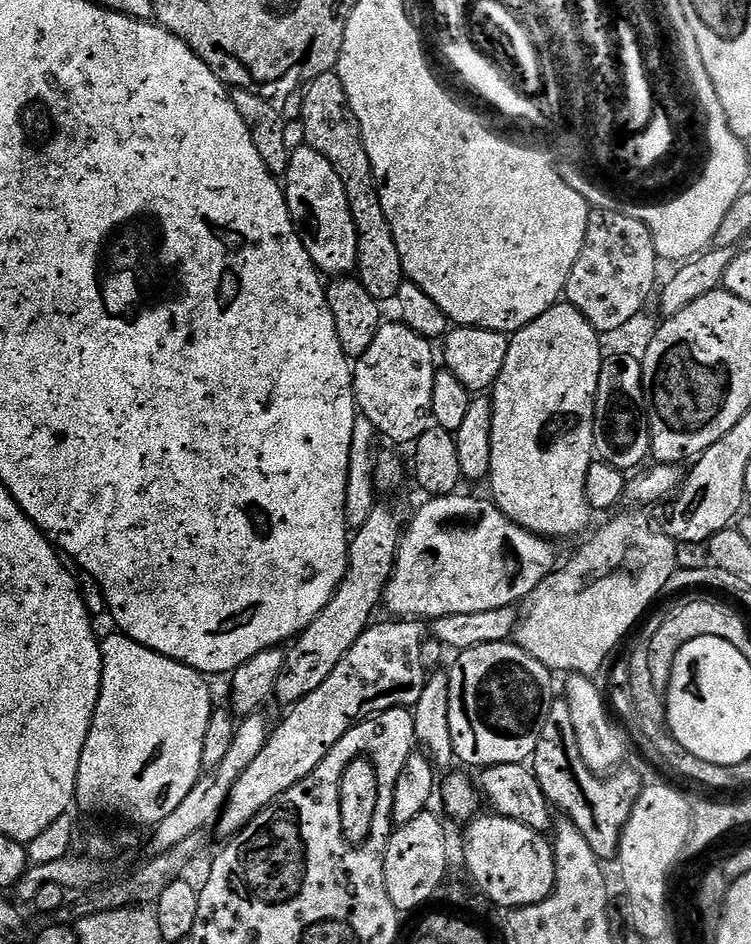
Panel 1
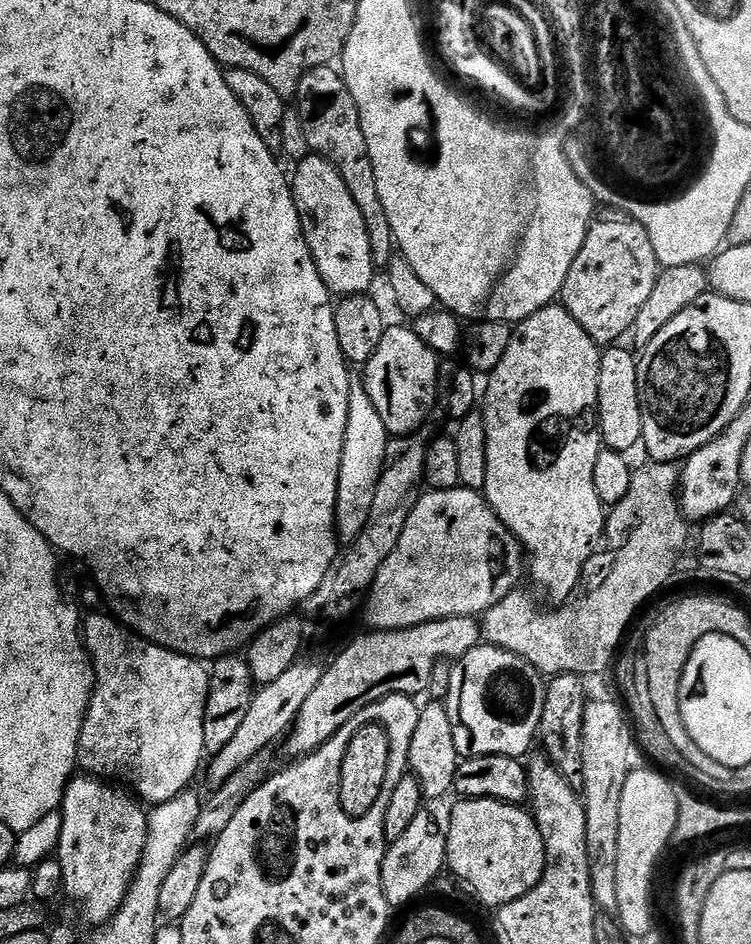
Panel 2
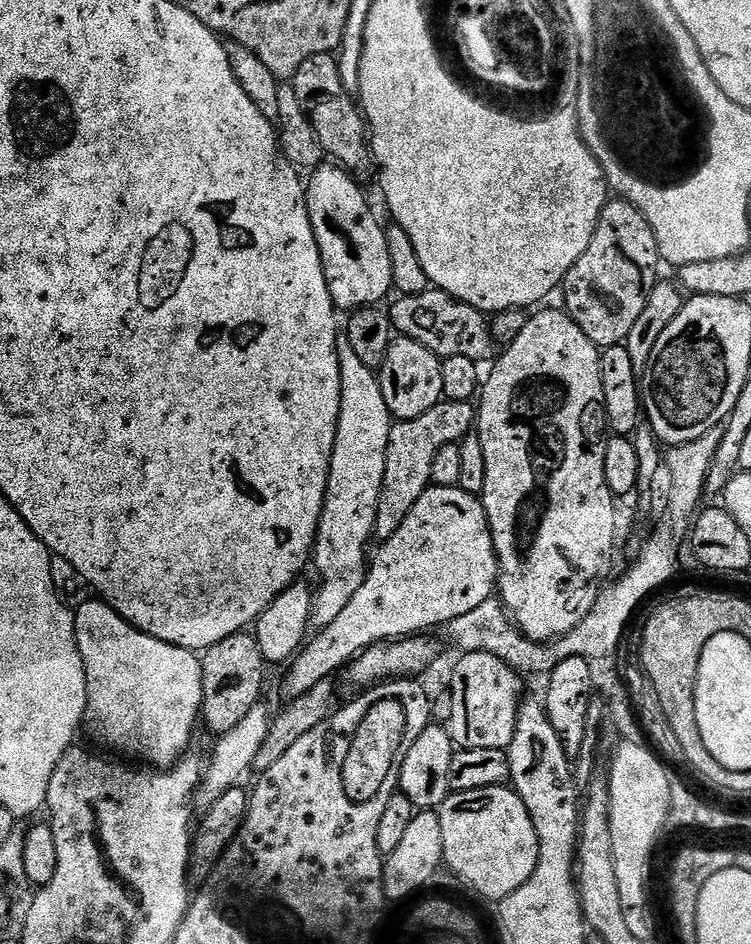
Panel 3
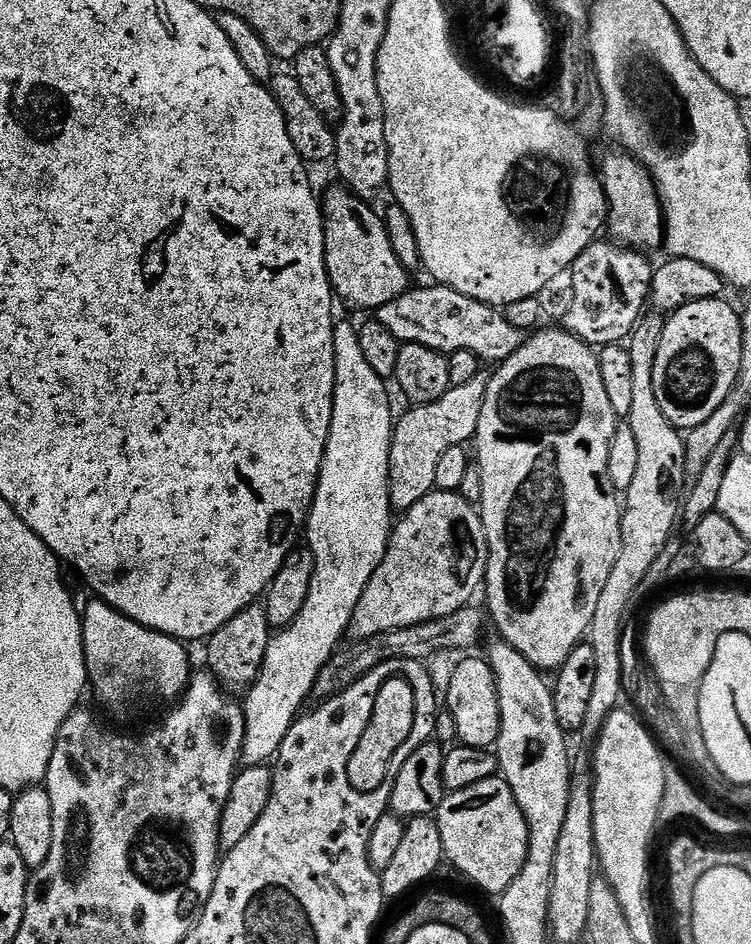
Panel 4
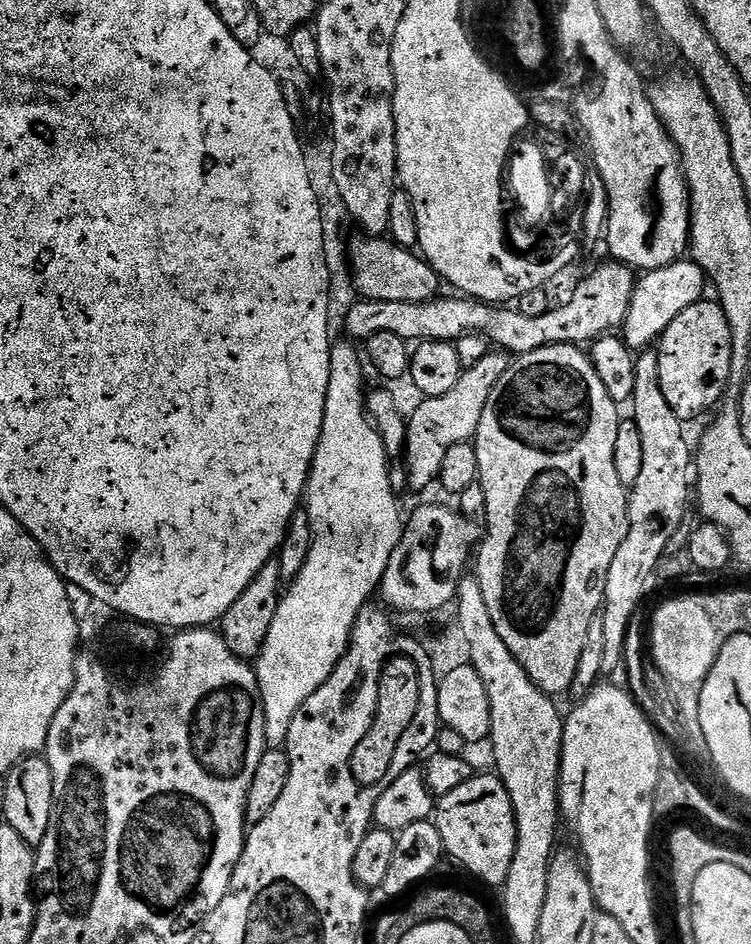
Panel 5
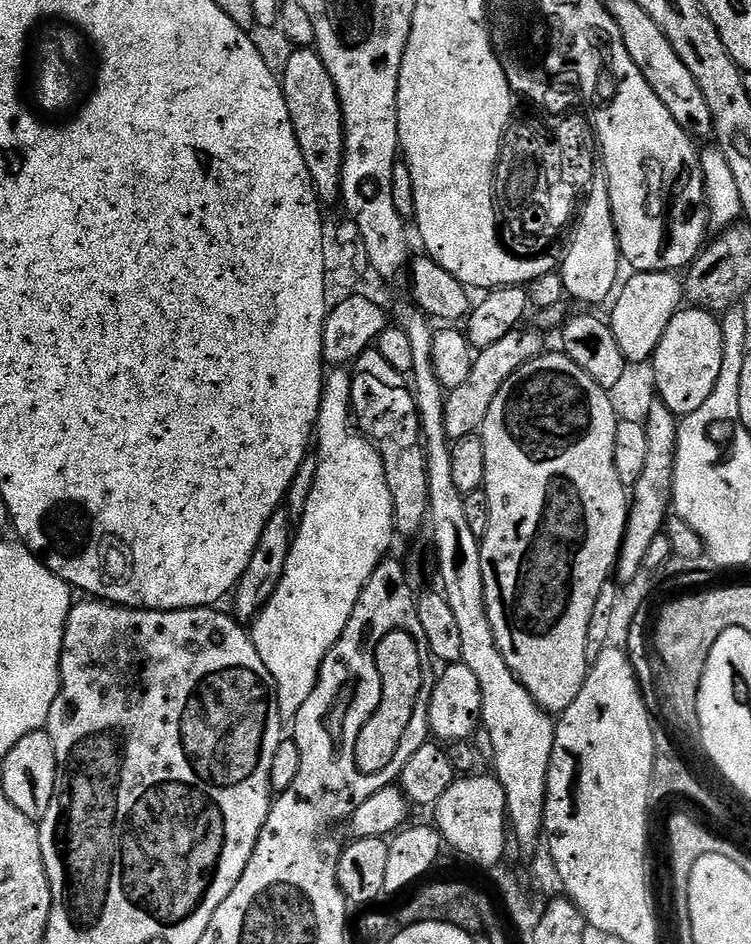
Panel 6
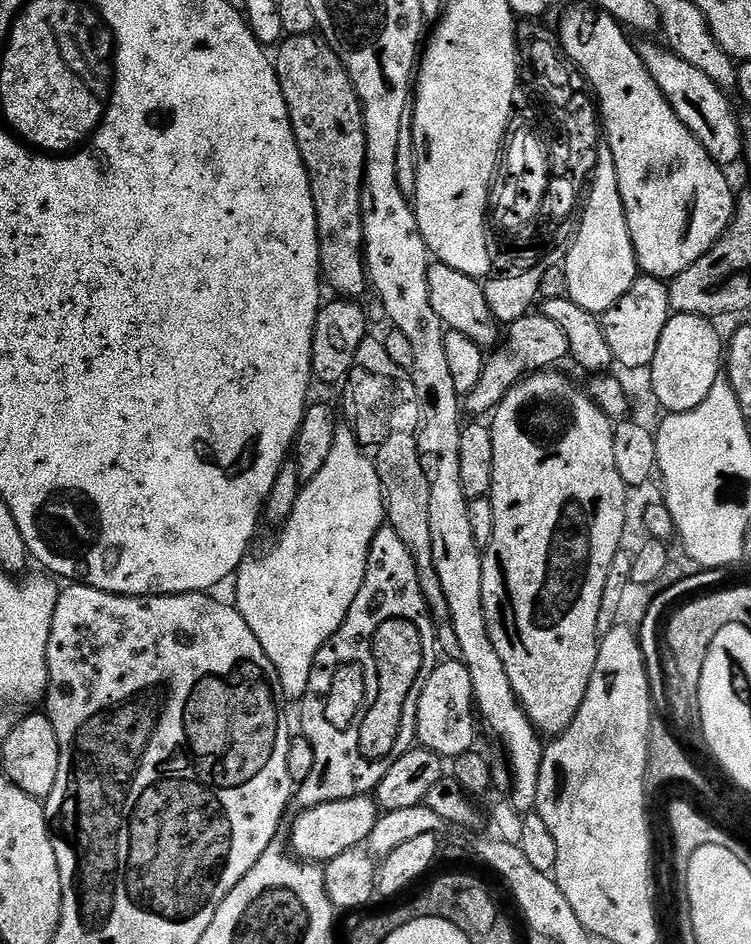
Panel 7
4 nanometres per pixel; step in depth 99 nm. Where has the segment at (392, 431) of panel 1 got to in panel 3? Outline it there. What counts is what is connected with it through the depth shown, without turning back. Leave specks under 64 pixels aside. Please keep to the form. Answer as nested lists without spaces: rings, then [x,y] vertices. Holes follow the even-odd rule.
[[[397,335],[388,347],[386,358],[380,364],[378,375],[382,398],[386,400],[388,413],[393,421],[409,420],[426,414],[426,410],[434,410],[434,406],[444,400],[442,390],[441,357],[435,356],[426,346],[414,342],[410,338]]]

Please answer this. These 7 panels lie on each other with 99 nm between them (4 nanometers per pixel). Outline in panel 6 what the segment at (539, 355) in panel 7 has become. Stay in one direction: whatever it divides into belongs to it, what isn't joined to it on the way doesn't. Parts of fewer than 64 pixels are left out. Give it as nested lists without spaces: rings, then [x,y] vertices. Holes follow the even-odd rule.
[[[527,326],[515,328],[513,332],[506,334],[506,338],[494,342],[494,346],[486,346],[475,353],[470,378],[466,378],[462,386],[451,389],[444,397],[449,441],[462,438],[466,434],[479,433],[480,427],[486,422],[486,413],[489,412],[498,390],[502,390],[502,382],[506,382],[506,378],[510,378],[514,370],[518,370],[545,351],[546,345],[539,336],[541,333],[533,328]]]

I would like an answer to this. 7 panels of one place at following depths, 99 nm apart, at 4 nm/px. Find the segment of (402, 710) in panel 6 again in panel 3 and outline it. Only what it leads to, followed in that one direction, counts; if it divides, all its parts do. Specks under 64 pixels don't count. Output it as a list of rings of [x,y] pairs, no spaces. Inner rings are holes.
[[[397,693],[378,699],[374,708],[370,710],[370,716],[362,724],[346,762],[344,786],[350,798],[375,800],[380,795],[380,788],[384,786],[385,781],[388,781],[389,773],[392,773],[396,764],[402,764],[398,752],[404,746],[406,730],[408,730],[408,712],[404,699]]]

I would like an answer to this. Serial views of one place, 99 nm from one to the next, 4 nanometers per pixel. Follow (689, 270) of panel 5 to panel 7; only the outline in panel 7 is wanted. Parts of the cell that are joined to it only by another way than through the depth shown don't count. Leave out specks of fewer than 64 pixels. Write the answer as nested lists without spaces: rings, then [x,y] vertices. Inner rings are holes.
[[[640,274],[612,308],[602,313],[606,342],[610,342],[613,361],[622,367],[649,367],[658,351],[658,338],[666,330],[666,322],[673,315],[668,297],[668,284],[657,276]]]

